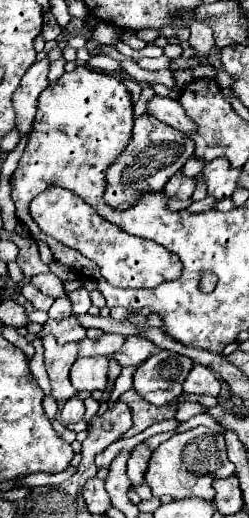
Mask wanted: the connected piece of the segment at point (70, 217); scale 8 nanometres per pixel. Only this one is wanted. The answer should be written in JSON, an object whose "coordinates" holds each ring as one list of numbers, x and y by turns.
{"coordinates":[[63,187,47,189,39,197,35,197,31,201,31,217,47,235,65,243,67,247,77,249,87,259,95,261,101,269,101,275,115,287,155,287,163,281,177,279,181,275,183,267,177,255,169,253,155,241,123,233,113,223,101,219,87,203,81,201,81,197]]}

